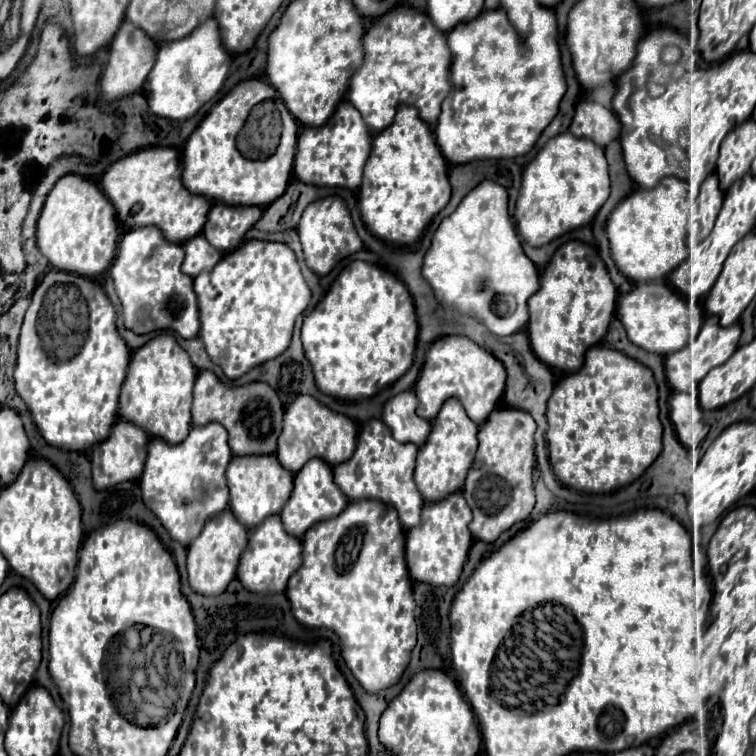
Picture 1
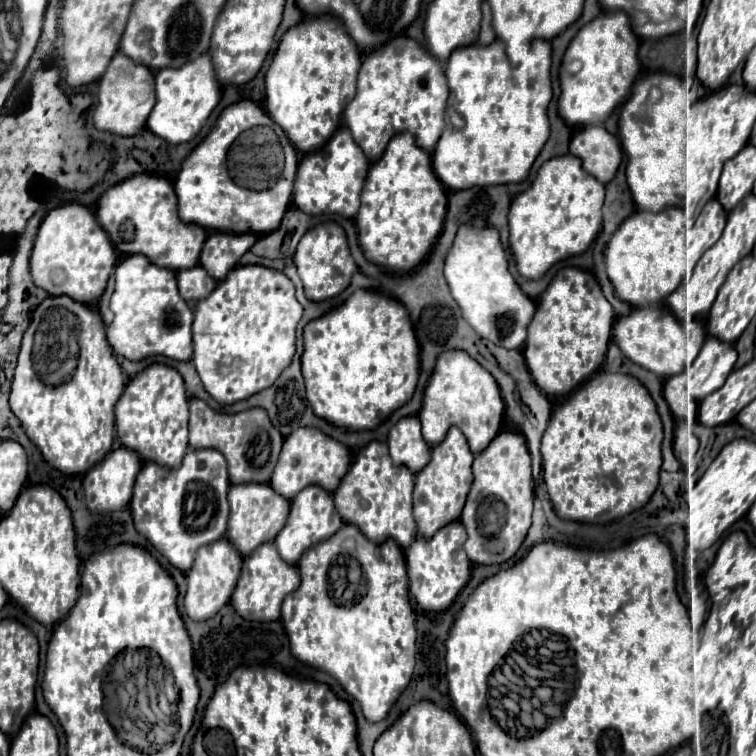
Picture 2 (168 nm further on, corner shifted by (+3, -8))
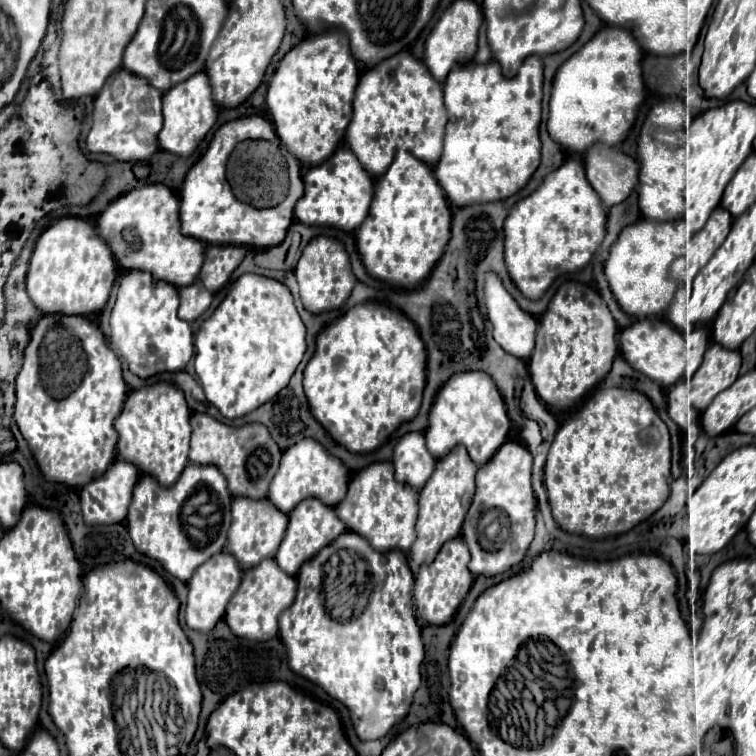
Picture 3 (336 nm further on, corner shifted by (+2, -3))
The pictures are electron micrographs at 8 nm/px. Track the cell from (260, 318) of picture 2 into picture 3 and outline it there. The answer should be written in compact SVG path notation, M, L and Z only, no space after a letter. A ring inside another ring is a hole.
M245 273L229 287L227 297L217 311L201 323L195 335L195 373L207 401L215 405L225 419L237 419L255 411L255 407L261 407L267 399L273 399L283 387L287 387L303 359L303 353L305 325L295 309L289 289L275 279Z

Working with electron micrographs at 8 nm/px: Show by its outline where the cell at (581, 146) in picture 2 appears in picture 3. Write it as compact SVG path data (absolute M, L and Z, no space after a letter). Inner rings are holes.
M593 145L585 155L587 179L605 207L623 203L637 187L639 165L619 149Z

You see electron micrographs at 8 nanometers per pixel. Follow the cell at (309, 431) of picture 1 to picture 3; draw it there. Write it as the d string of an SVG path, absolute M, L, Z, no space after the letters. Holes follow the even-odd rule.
M301 439L299 443L283 451L281 465L271 481L267 499L285 515L289 515L303 499L309 497L319 499L327 507L335 507L339 499L343 499L343 495L347 493L347 483L349 483L349 473L339 459L327 455L327 451L315 439Z

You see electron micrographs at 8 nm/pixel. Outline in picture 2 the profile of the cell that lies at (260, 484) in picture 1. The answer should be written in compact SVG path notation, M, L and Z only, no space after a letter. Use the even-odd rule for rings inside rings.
M232 484L228 492L228 502L230 502L230 520L226 538L238 548L242 556L248 556L260 544L274 540L276 534L286 524L290 512L290 502L278 492L274 492L270 484L240 484L240 486Z

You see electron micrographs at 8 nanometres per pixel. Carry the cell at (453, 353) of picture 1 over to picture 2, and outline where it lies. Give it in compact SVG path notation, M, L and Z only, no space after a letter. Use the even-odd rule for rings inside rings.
M442 352L442 356L438 356L438 364L434 366L434 372L428 380L422 408L418 412L418 418L422 422L422 436L430 446L444 440L448 428L454 424L464 432L470 450L474 454L482 452L498 434L502 412L504 402L500 388L488 370L484 370L466 352Z

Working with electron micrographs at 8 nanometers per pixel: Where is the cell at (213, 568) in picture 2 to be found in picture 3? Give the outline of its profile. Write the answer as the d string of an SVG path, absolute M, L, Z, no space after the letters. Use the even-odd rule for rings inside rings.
M227 551L213 555L207 563L203 563L189 581L189 597L187 597L187 611L185 611L187 627L199 633L211 631L211 627L215 627L215 623L223 617L231 595L239 587L239 581L241 581L241 569L235 557L229 555Z

